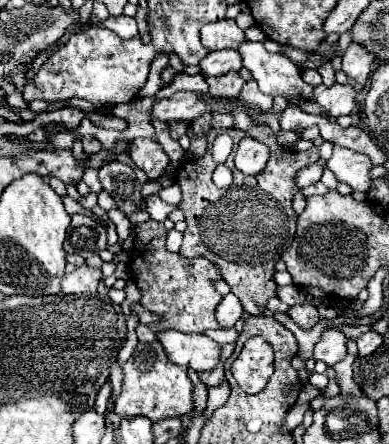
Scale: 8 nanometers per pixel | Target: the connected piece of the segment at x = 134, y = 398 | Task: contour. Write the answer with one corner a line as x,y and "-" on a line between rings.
138,344
130,360
124,364
124,382
122,392
116,398
114,412
120,418
146,416
152,422
160,422
166,418
182,418
194,410
192,400
192,382
188,378
188,368
176,366
168,360
162,344

